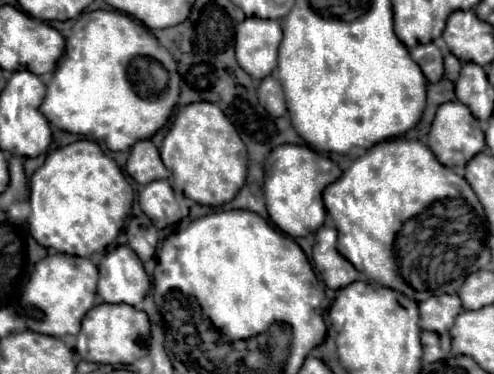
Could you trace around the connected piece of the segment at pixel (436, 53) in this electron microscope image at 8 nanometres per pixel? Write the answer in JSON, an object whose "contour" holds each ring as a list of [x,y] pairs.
{"contour":[[[420,44],[414,50],[410,50],[410,56],[414,62],[420,66],[428,82],[438,82],[444,76],[444,66],[442,66],[442,52],[436,44]]]}

